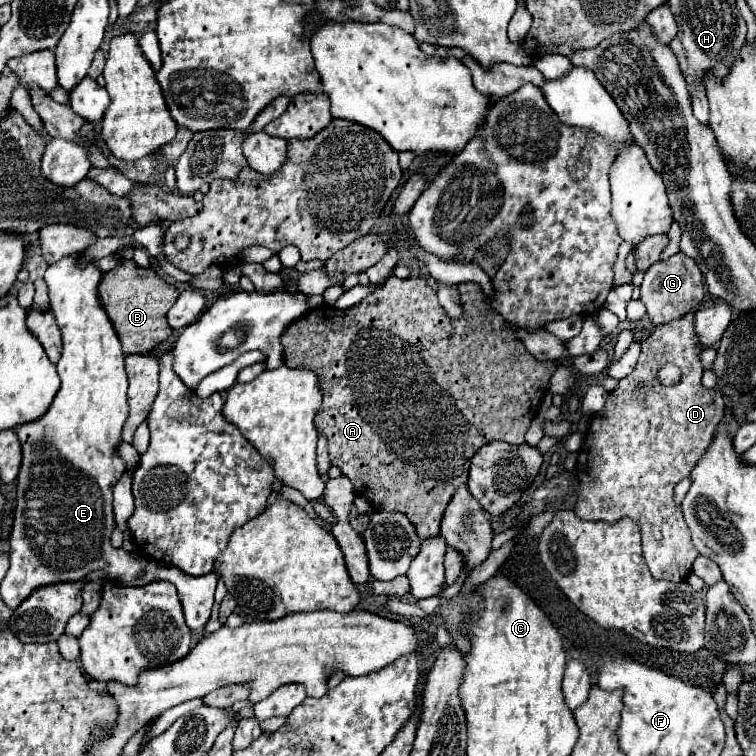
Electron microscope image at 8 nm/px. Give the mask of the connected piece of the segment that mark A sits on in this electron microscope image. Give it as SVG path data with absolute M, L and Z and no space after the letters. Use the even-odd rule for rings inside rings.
M392 275L378 293L362 303L342 311L320 307L294 321L282 335L284 365L312 369L318 377L322 405L314 421L316 429L328 437L330 463L340 467L342 475L352 481L354 493L364 497L376 511L404 513L422 541L440 535L442 513L454 491L466 485L470 459L482 445L496 439L512 445L524 443L524 435L556 371L556 363L536 361L518 343L514 327L490 311L476 281L460 283L458 291L462 291L464 313L460 319L450 319L426 279L398 279ZM384 291L396 291L402 305L398 317L384 319L384 299L388 295Z

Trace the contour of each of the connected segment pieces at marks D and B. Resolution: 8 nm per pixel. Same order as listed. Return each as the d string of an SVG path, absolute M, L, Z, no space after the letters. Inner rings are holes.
M688 313L678 321L656 327L656 331L640 343L642 353L634 371L628 377L620 379L618 389L608 395L606 407L594 415L578 457L580 485L578 501L574 505L574 513L586 521L618 523L620 519L630 517L640 527L642 551L652 577L668 579L674 583L686 579L694 559L698 557L698 551L694 549L690 539L690 529L682 517L682 507L674 503L674 487L690 475L694 465L702 459L702 453L706 453L726 407L720 391L702 387L704 367L698 359L702 347L694 337L692 319L694 313ZM664 363L674 363L682 369L682 381L678 385L664 387L658 383L656 373Z
M122 259L110 273L102 275L98 297L116 329L124 355L144 355L172 333L166 321L166 313L178 295L178 289L160 279L154 269L142 269L132 259Z

